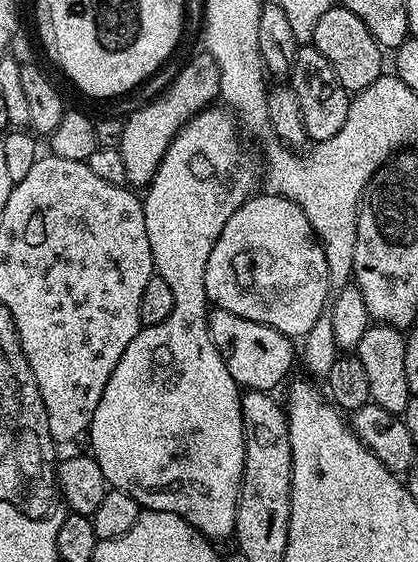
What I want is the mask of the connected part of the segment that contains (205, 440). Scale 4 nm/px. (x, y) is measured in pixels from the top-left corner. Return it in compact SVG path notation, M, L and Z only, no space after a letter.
M207 108L195 114L185 126L179 130L178 134L172 140L172 144L168 148L168 152L164 156L164 160L158 166L157 172L154 174L154 179L150 181L150 185L145 187L144 201L142 207L144 208L144 220L148 228L148 244L152 248L152 256L154 257L154 268L157 277L164 279L168 283L168 288L172 288L172 313L168 315L168 320L164 320L155 326L143 326L138 331L138 335L132 340L132 344L128 344L128 348L124 348L124 356L120 356L120 360L116 364L116 368L112 368L112 376L108 376L108 384L104 384L104 396L100 396L100 404L96 404L96 412L90 421L90 428L88 431L88 439L90 438L89 453L100 464L100 472L104 472L107 483L113 489L124 492L128 496L132 496L132 500L136 500L139 507L148 510L163 510L164 512L172 512L176 516L180 516L188 524L192 524L205 537L211 540L219 540L218 538L230 538L234 533L234 525L236 524L236 512L238 511L238 497L240 496L240 488L242 487L242 473L244 472L244 452L246 451L246 429L242 423L242 394L240 388L236 384L236 380L232 380L232 372L228 372L228 368L224 364L224 360L220 356L220 352L216 348L216 344L212 344L212 336L210 335L210 311L212 309L211 303L206 296L206 289L204 288L204 272L208 268L208 256L212 252L212 248L216 248L216 240L220 240L220 232L224 232L224 224L228 224L228 219L232 217L232 212L236 212L236 208L240 208L240 204L244 204L252 195L259 189L260 186L260 162L253 158L248 151L242 147L242 142L238 139L238 130L240 134L240 126L236 121L233 113L229 109L221 108L222 110L214 110L215 108Z

